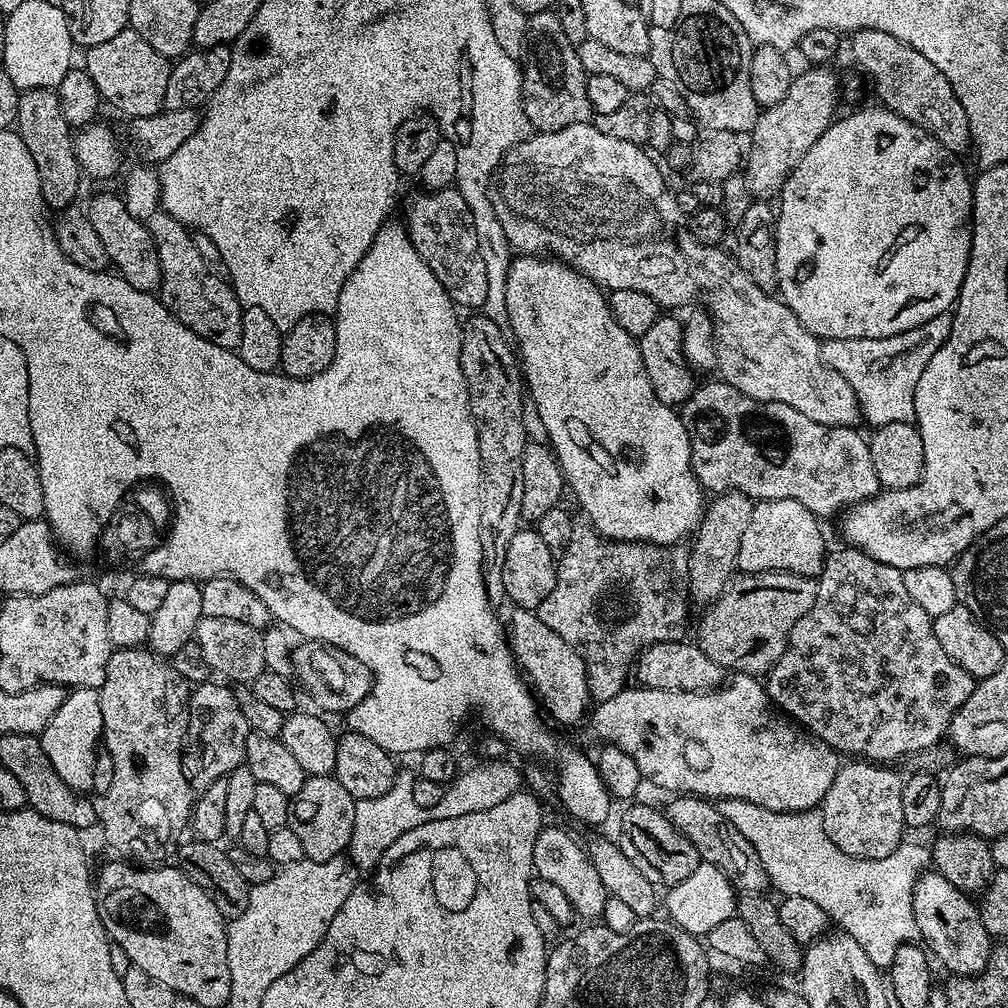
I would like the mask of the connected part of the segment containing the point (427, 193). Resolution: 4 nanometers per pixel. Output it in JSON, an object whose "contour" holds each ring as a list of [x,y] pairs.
{"contour":[[[455,186],[420,190],[420,193],[408,204],[408,220],[406,227],[410,242],[414,242],[414,250],[422,254],[422,262],[434,270],[434,278],[442,282],[446,294],[452,299],[457,309],[483,309],[486,302],[486,265],[482,263],[482,253],[478,250],[478,233],[474,230],[474,217],[470,215],[470,206],[466,206],[466,198]]]}

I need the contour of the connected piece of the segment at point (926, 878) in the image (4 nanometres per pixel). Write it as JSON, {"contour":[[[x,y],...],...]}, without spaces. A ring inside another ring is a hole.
{"contour":[[[925,870],[916,879],[912,905],[914,922],[920,931],[919,939],[923,947],[935,959],[937,956],[952,971],[953,977],[975,978],[988,967],[988,959],[994,951],[994,940],[982,926],[980,909],[969,893],[946,882],[942,874]]]}

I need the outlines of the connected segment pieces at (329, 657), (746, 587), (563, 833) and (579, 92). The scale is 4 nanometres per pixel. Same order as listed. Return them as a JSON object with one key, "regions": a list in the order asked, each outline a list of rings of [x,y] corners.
{"regions":[[[[304,640],[292,648],[290,672],[295,683],[308,691],[309,698],[317,704],[315,707],[324,714],[347,714],[351,708],[362,703],[372,689],[372,672],[366,666],[366,662],[358,662],[354,654],[346,654],[346,650],[321,640]]],[[[753,572],[740,574],[728,585],[728,589],[715,602],[707,605],[704,617],[700,620],[700,649],[706,658],[712,659],[718,666],[732,674],[763,677],[782,658],[788,645],[788,636],[794,626],[814,606],[817,581],[811,576],[799,576],[789,572]]],[[[545,826],[538,834],[538,842],[534,842],[534,862],[532,871],[537,877],[554,886],[559,886],[566,898],[570,898],[570,906],[577,917],[584,922],[596,922],[606,910],[609,895],[606,886],[602,886],[602,878],[598,878],[598,870],[594,870],[594,862],[590,862],[583,843],[579,844],[564,828]]],[[[555,11],[539,12],[528,17],[522,52],[528,55],[522,60],[522,102],[529,125],[536,132],[557,132],[566,126],[585,123],[593,115],[590,98],[586,98],[588,76],[576,53],[576,45],[570,42],[570,38],[566,38]]]]}

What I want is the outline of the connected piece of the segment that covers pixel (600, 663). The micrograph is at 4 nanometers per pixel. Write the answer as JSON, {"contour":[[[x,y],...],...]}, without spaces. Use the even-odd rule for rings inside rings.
{"contour":[[[591,526],[577,527],[570,546],[558,558],[554,590],[534,609],[536,615],[554,630],[582,658],[588,675],[588,694],[596,704],[614,698],[629,687],[634,665],[643,649],[658,642],[679,640],[688,624],[688,557],[689,549],[671,544],[650,544],[638,540],[608,540],[605,542]]]}

